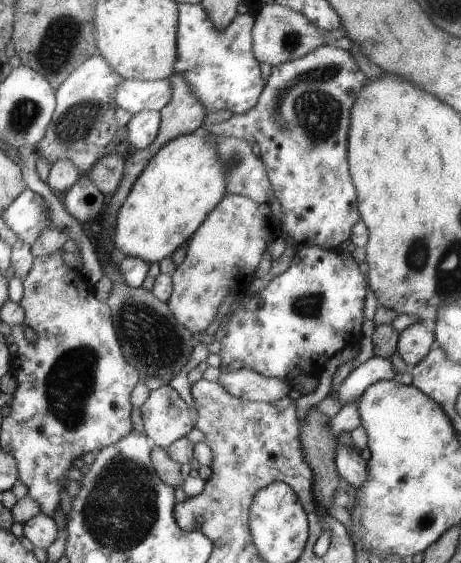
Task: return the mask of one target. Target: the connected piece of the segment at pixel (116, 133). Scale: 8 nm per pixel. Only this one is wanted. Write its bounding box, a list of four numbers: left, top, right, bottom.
[35,55,132,175]

